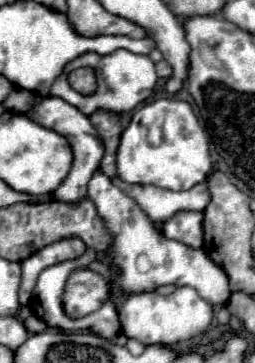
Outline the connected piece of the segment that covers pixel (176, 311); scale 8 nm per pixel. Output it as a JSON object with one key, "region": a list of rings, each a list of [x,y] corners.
{"region":[[[183,286],[177,288],[169,296],[161,296],[157,292],[145,292],[145,294],[133,294],[123,302],[123,308],[119,312],[121,332],[127,338],[135,338],[141,344],[163,344],[171,346],[183,340],[189,340],[201,332],[205,332],[211,326],[213,320],[213,306],[203,300],[195,288]]]}

